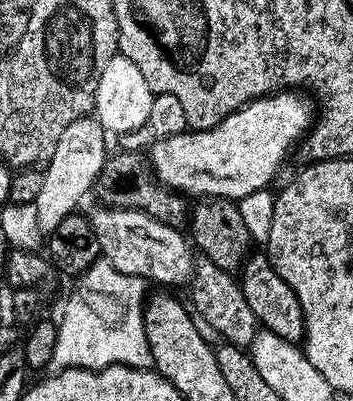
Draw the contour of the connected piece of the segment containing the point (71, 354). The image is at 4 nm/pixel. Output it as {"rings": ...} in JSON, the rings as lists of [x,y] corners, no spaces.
{"rings":[[[97,262],[75,284],[64,317],[58,320],[58,346],[54,346],[51,367],[99,370],[111,364],[126,364],[129,368],[147,369],[152,356],[144,333],[145,281],[122,274],[107,262]]]}

